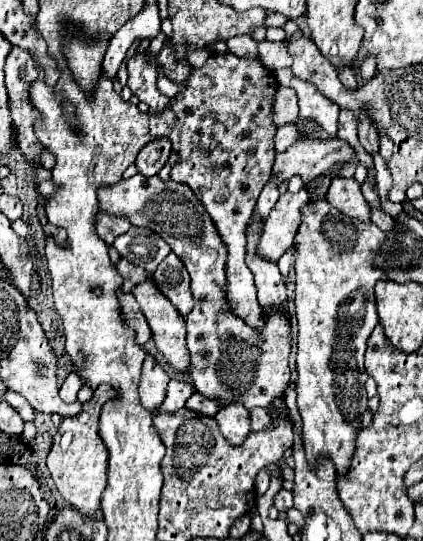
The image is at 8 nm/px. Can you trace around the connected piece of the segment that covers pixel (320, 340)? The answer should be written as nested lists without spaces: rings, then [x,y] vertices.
[[[312,200],[302,210],[302,224],[298,228],[296,240],[296,318],[298,318],[298,410],[304,422],[304,450],[306,460],[314,466],[320,458],[328,458],[336,464],[336,472],[344,476],[350,470],[350,460],[354,456],[354,444],[358,432],[362,430],[362,412],[366,412],[366,390],[364,382],[368,378],[364,370],[366,340],[378,324],[374,284],[386,278],[386,270],[374,264],[378,248],[386,234],[374,222],[360,222],[330,206],[326,200]]]

